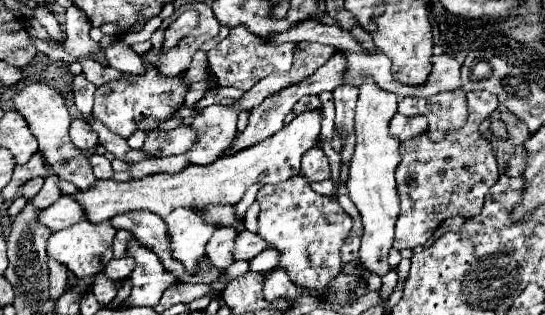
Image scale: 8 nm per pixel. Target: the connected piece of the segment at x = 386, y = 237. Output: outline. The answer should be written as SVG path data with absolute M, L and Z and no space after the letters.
M363 77L363 83L359 85L359 101L355 111L355 135L357 135L357 147L355 155L349 165L349 179L347 189L351 201L357 205L361 217L363 217L363 239L361 239L361 265L377 275L385 275L389 271L387 253L393 243L393 227L395 219L399 215L399 197L395 189L395 167L399 165L399 141L393 139L387 131L387 125L391 117L397 113L397 95L387 93L375 85L373 77Z

